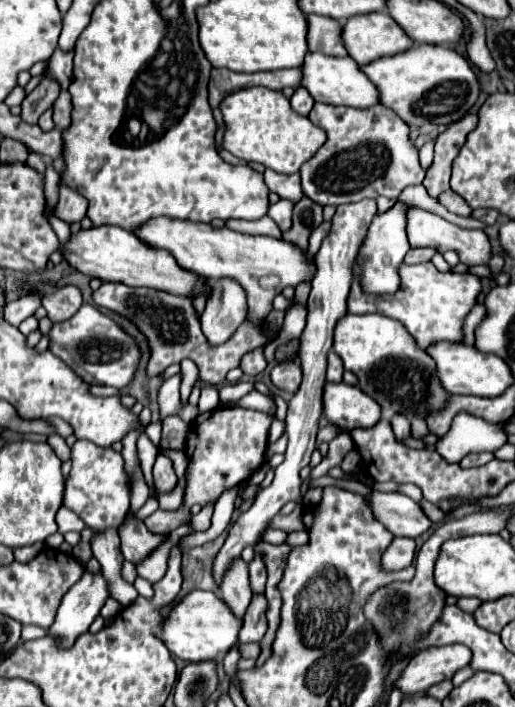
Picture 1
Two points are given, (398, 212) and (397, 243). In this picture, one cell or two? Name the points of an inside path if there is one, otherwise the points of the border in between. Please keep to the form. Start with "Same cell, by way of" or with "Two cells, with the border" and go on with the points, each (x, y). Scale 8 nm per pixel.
Same cell, by way of (395, 228)

